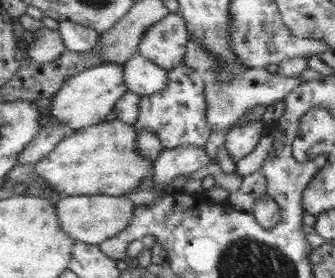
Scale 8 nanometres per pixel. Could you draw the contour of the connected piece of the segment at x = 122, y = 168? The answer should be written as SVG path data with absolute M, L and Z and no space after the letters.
M118 118L71 132L50 155L36 163L36 174L42 182L48 180L61 195L126 196L138 189L148 177L154 178L154 160L140 152L139 134L135 124Z

